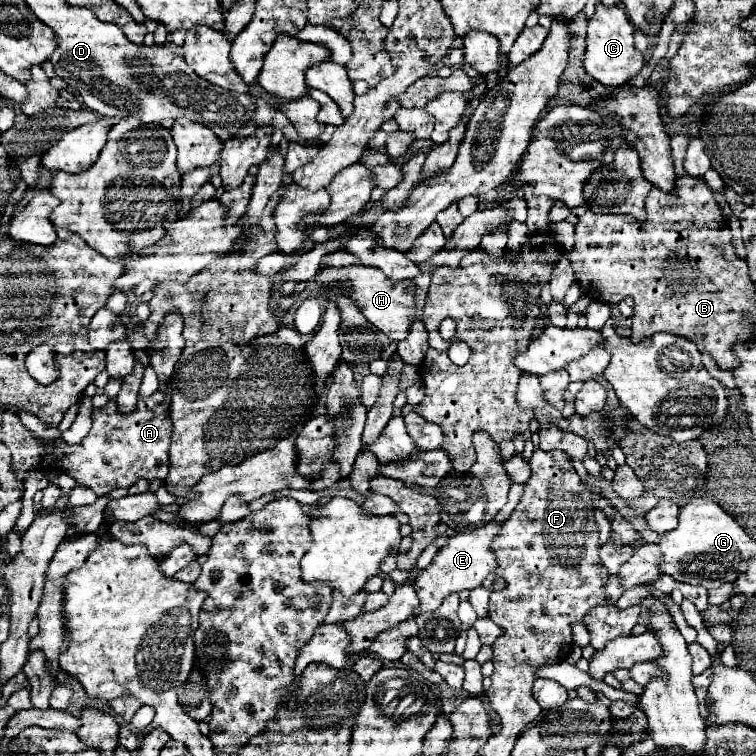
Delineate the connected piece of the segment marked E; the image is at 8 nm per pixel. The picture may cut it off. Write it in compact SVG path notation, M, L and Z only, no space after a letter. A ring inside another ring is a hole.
M490 521L482 529L456 533L454 537L450 537L448 545L444 545L434 555L432 563L414 575L414 587L416 587L416 595L422 603L422 613L438 609L442 599L448 597L450 593L460 593L462 589L474 589L474 587L482 585L482 581L488 577L488 573L496 571L496 557L488 549L488 545L494 541L498 531L500 531L500 525ZM416 581L418 581L418 585L416 585Z

